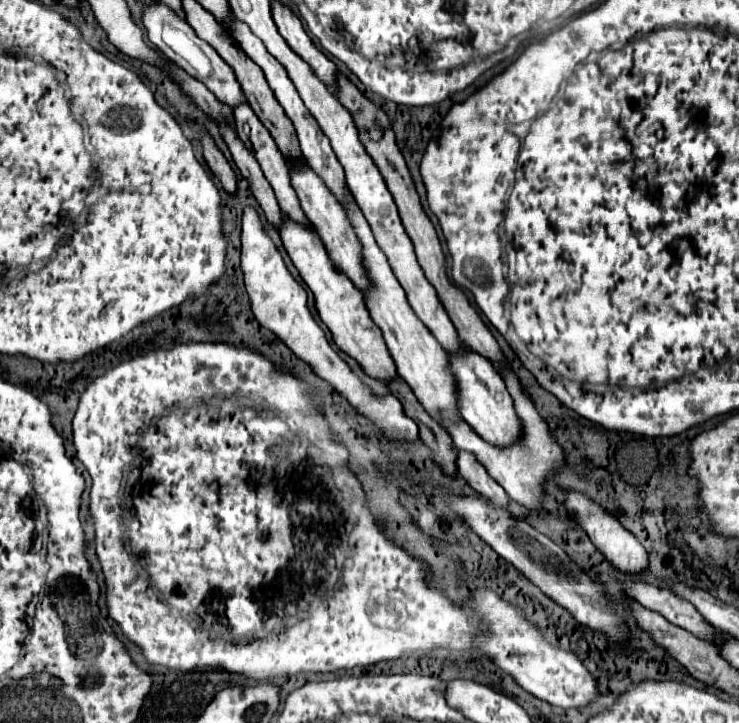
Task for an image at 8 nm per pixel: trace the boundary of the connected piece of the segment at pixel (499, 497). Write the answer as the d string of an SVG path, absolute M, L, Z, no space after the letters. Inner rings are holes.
M457 449L457 461L455 463L457 463L459 475L463 475L467 479L467 483L477 493L481 493L483 497L493 501L493 505L501 505L501 509L507 509L507 501L509 501L507 493L501 489L501 485L497 481L493 481L493 477L477 461L477 457L473 453Z

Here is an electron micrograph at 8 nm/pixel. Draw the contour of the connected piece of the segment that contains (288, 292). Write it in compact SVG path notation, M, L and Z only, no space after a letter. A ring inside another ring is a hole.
M247 205L243 209L241 243L243 243L243 249L241 249L241 269L245 273L245 285L247 285L247 293L251 297L251 309L253 309L253 315L257 317L257 321L265 329L273 331L283 343L287 343L287 347L299 359L309 363L313 367L313 371L321 379L331 383L341 395L345 395L345 399L349 399L351 405L355 405L363 415L373 419L375 425L381 427L387 437L415 441L419 437L417 423L411 417L405 415L405 409L397 401L397 397L393 397L391 393L385 395L385 397L375 397L371 393L371 389L365 387L351 373L349 365L329 345L323 329L317 325L317 321L313 319L311 311L307 309L307 293L301 289L301 285L293 279L293 275L285 267L285 261L283 261L281 253L277 251L277 247L271 241L271 237L265 233L265 229L261 225L261 219L259 219L257 211L251 205Z

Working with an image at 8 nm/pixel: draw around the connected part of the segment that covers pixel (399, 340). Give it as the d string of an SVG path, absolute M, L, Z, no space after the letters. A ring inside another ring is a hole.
M347 193L347 197L343 199L343 211L361 243L363 267L365 267L365 273L369 279L369 287L363 291L367 311L369 311L371 319L375 321L375 325L383 333L383 339L387 343L391 359L395 361L399 377L405 377L407 385L413 389L415 397L419 399L419 403L425 407L427 413L431 413L431 415L443 413L445 417L459 417L457 405L455 405L455 381L447 369L447 353L443 353L443 347L439 345L439 341L433 337L433 333L429 333L429 329L425 329L425 325L421 325L419 317L407 305L405 291L395 281L389 261L387 261L385 253L379 249L379 245L371 233L371 227L369 227L367 219L363 217L361 209L357 207L351 193Z

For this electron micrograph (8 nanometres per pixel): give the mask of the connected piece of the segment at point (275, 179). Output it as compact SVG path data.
M247 101L239 103L237 107L233 107L233 117L235 117L235 125L237 125L237 133L241 133L241 139L245 141L245 145L249 145L249 149L253 149L253 155L257 157L263 173L265 173L265 179L269 181L269 185L273 187L275 195L277 195L277 201L279 201L279 207L291 215L295 221L301 221L301 223L309 223L307 217L301 213L301 207L297 205L297 195L293 193L293 187L289 185L289 173L285 173L285 159L283 159L283 153L277 149L277 143L273 141L271 133L265 131L265 125L261 125L259 117L253 113L251 105L247 105Z

